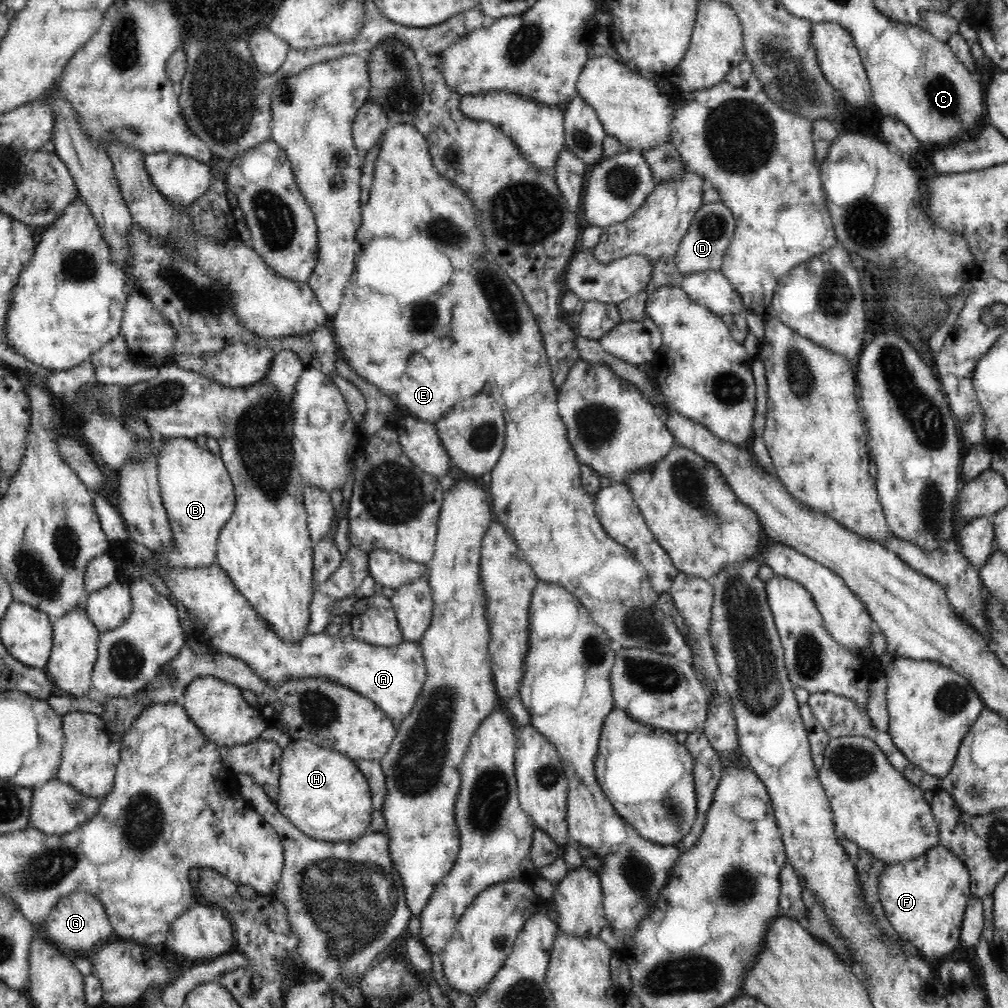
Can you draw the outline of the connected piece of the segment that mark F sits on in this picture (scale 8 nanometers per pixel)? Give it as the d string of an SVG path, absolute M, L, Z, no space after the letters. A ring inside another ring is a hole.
M935 846L906 863L893 863L881 872L877 881L879 909L885 912L902 940L909 940L922 956L935 960L960 945L962 921L970 890L966 865L947 848Z

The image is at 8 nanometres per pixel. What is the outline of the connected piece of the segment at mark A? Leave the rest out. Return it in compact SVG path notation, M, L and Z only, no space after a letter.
M216 562L207 567L200 568L169 568L164 566L158 570L159 575L163 578L167 588L169 588L182 601L187 608L188 613L196 616L201 623L199 636L205 639L209 644L220 650L222 653L230 654L248 663L252 670L256 671L262 679L266 679L266 683L274 685L283 685L289 678L308 678L308 677L324 677L330 681L336 681L346 687L361 694L364 698L368 698L375 702L378 708L384 711L396 722L402 722L408 718L426 678L426 665L422 647L417 641L404 641L398 646L374 646L368 642L362 642L353 636L346 638L336 638L331 634L316 633L302 637L299 641L284 641L282 637L278 637L274 630L266 628L262 630L264 634L254 637L254 628L258 628L258 624L262 624L263 619L260 618L246 597L236 589L236 585L232 584L228 573Z

